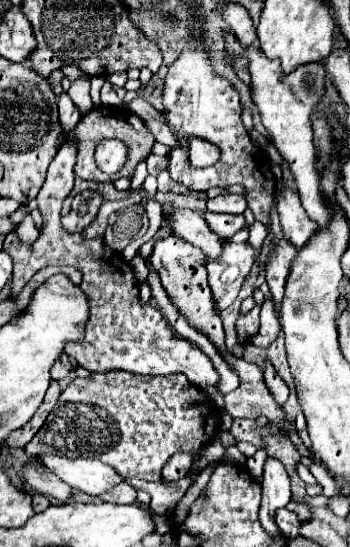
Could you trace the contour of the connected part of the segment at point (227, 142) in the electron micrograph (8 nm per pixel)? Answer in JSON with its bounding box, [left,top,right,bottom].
[164,42,276,224]

